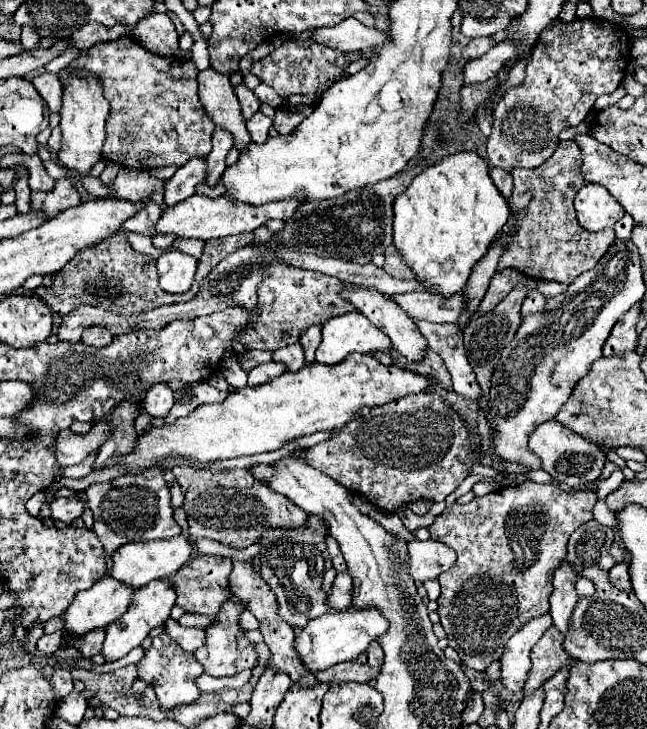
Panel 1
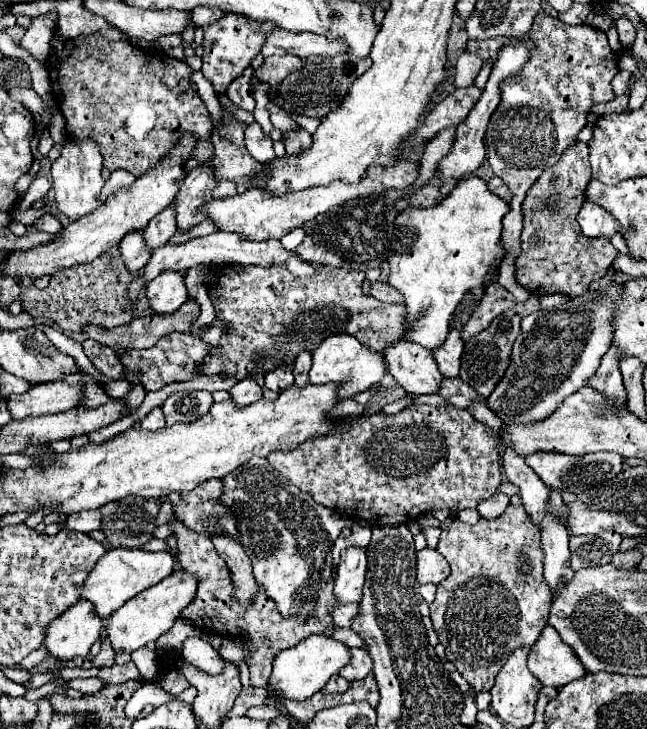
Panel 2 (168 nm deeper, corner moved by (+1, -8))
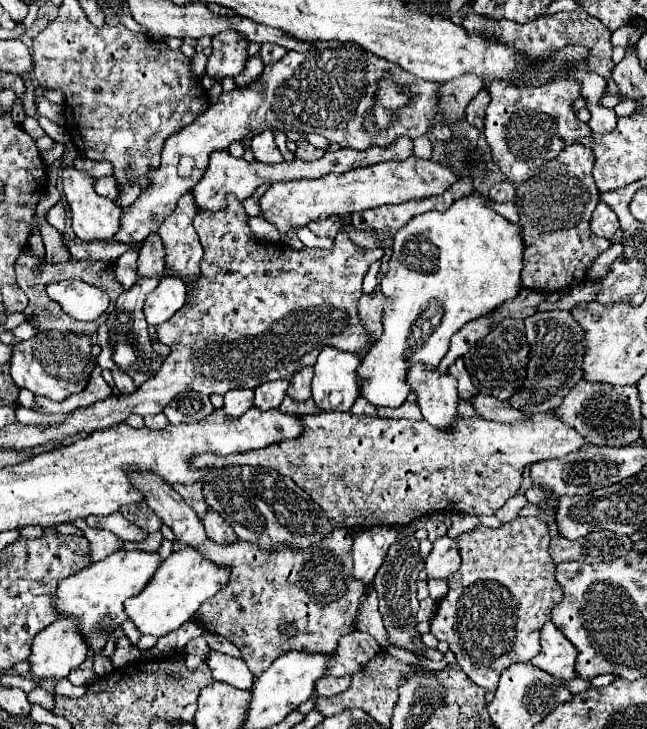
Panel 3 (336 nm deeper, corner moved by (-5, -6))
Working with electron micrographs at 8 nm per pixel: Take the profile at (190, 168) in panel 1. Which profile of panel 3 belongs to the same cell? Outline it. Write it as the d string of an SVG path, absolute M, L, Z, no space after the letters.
M150 236L140 250L138 256L138 276L146 278L146 276L154 276L160 278L164 276L164 246L160 236Z

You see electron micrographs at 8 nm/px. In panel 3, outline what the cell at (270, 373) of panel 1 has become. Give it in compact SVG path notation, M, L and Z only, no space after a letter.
M230 390L224 394L224 412L232 418L240 418L248 408L252 408L254 390Z

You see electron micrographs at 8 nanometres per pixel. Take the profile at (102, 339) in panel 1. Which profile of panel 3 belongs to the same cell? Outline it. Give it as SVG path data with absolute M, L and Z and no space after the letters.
M112 370L114 374L114 384L116 384L116 390L120 394L130 394L136 390L136 384L132 382L132 378L128 374L124 374L122 370Z

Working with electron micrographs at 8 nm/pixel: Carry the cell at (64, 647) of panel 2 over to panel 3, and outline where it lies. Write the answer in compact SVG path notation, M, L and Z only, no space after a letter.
M56 620L48 628L44 628L34 640L32 640L32 654L30 654L30 674L34 680L44 680L44 678L66 678L72 670L76 670L88 654L86 640L82 634L78 634L76 624L72 620Z

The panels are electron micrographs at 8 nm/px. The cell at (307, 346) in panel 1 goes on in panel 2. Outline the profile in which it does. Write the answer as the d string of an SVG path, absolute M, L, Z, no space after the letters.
M300 352L294 362L294 376L296 376L296 386L306 386L308 384L308 370L312 364L312 354L310 352Z

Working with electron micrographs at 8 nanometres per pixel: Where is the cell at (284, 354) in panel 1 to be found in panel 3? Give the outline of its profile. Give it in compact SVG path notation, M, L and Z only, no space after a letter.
M286 380L266 382L266 384L258 386L254 390L254 406L260 408L260 410L272 410L272 408L276 408L282 402L282 398L284 398L286 388L288 388Z

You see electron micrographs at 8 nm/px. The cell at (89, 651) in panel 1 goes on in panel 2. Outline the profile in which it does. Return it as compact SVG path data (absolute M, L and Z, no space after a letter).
M104 640L104 642L102 642L100 652L90 660L90 662L92 662L92 666L102 668L102 666L112 666L112 664L114 664L114 650L112 650L112 646L108 646L108 644L110 644L108 640Z

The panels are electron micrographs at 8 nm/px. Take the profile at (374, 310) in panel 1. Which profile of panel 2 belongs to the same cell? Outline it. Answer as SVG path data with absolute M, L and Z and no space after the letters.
M400 338L384 348L384 358L390 374L408 394L430 394L440 388L442 374L432 350Z

